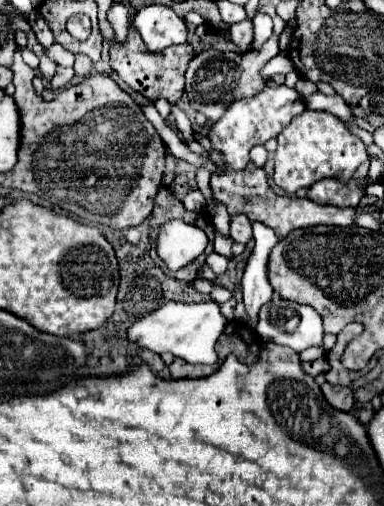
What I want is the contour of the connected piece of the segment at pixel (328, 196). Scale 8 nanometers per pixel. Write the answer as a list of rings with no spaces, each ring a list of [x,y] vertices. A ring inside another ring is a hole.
[[[359,167],[359,171],[353,175],[351,181],[339,183],[335,179],[321,179],[317,181],[307,197],[319,205],[335,205],[335,207],[357,207],[365,189],[361,187],[359,179],[367,175],[365,167]]]

